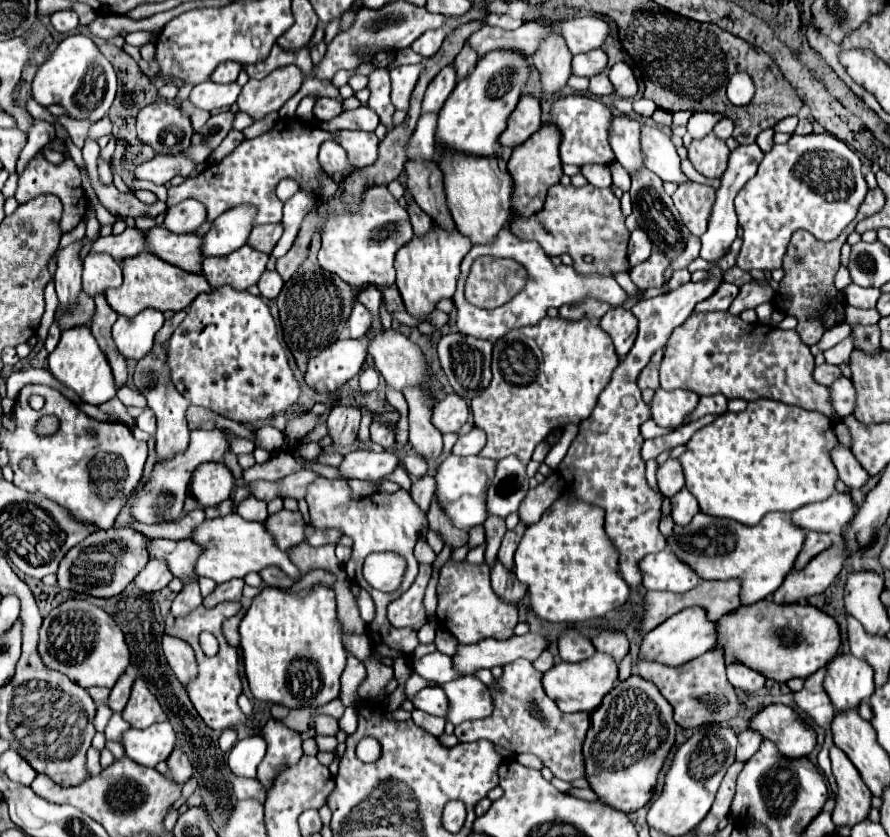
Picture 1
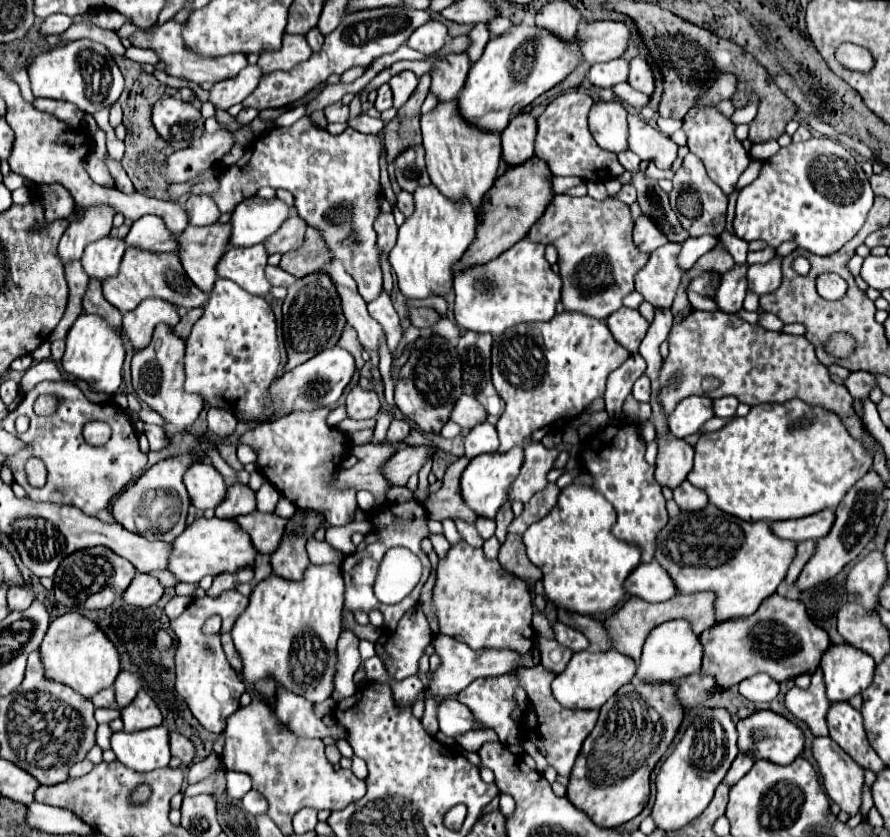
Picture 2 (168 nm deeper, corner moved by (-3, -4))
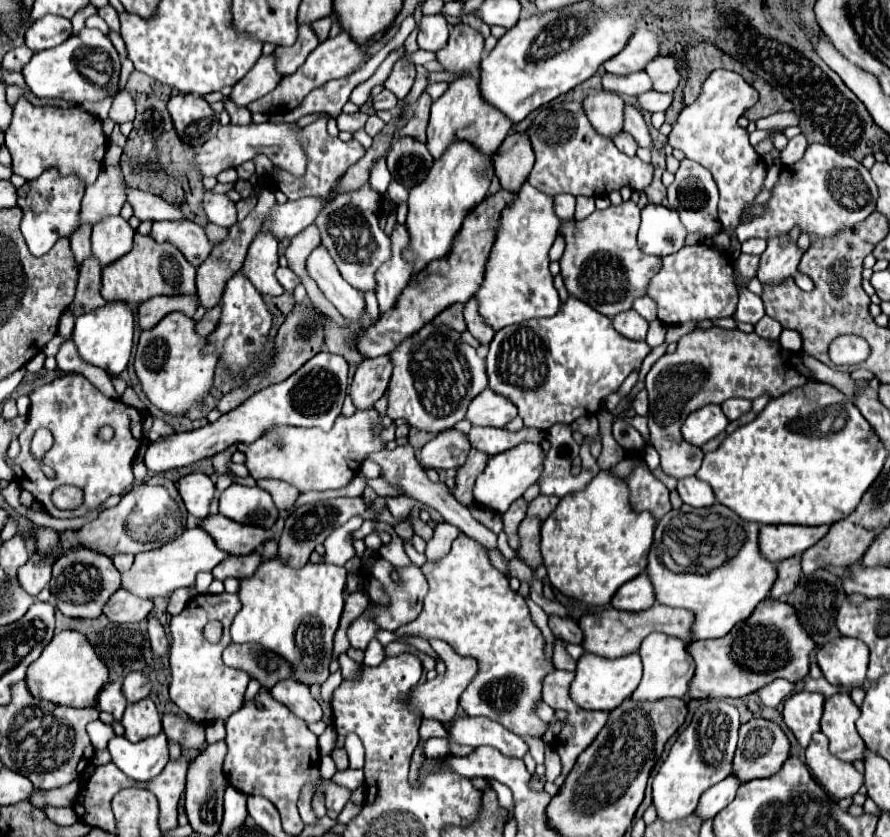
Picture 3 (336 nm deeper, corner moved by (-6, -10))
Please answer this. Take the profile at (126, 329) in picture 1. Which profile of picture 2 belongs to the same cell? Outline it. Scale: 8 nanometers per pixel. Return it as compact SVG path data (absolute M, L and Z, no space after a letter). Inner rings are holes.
M149 298L141 302L135 310L123 314L123 332L131 340L135 350L149 346L149 338L153 336L153 330L157 324L175 326L179 322L177 308L169 302L163 302L159 298Z

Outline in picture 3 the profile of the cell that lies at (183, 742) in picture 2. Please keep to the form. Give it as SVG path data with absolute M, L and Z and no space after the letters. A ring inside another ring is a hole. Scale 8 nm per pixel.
M164 714L162 716L162 730L168 736L168 740L174 740L182 746L182 750L202 748L206 744L204 738L204 724L194 722L184 716L176 714Z

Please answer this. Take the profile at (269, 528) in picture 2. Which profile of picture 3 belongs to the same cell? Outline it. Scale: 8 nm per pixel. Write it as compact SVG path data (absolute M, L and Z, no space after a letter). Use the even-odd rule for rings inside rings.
M220 514L206 516L204 520L198 522L198 526L204 528L212 536L212 540L216 540L216 546L220 550L234 554L234 556L250 554L260 544L264 544L268 538L274 536L272 530L238 524L238 522L232 522Z

